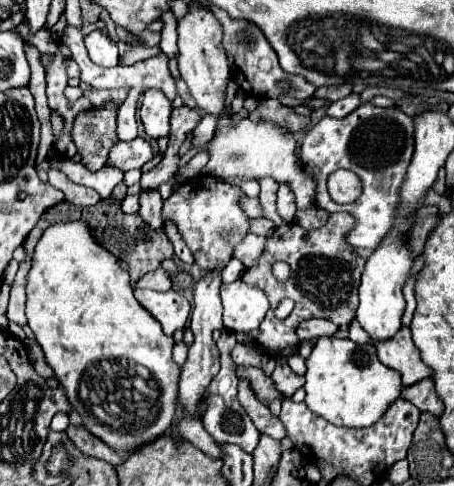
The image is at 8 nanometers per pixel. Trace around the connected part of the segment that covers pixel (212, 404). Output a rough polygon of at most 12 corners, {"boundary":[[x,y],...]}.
{"boundary":[[237,338],[217,340],[221,370],[203,402],[205,430],[217,442],[253,452],[259,430],[237,400]]}

